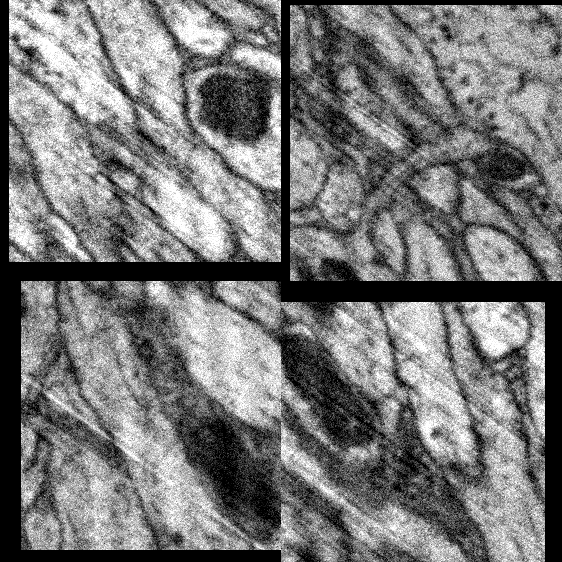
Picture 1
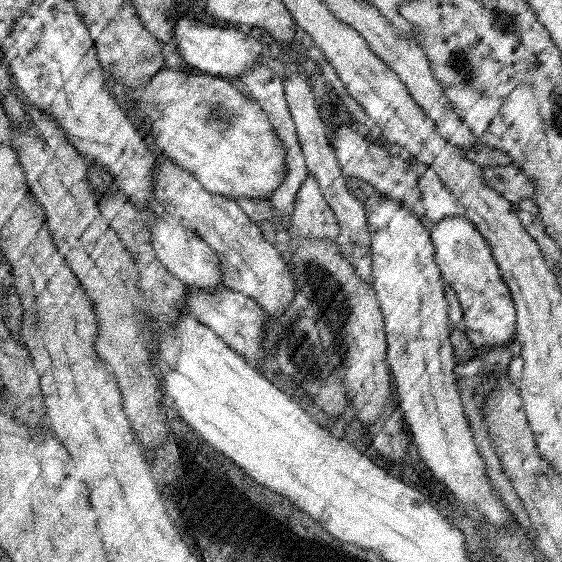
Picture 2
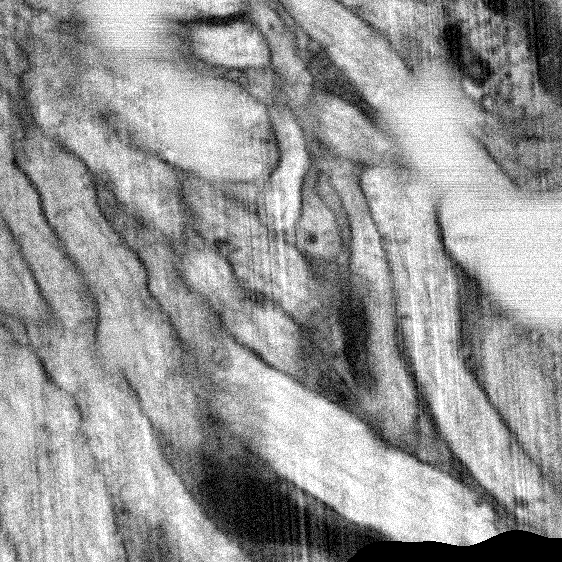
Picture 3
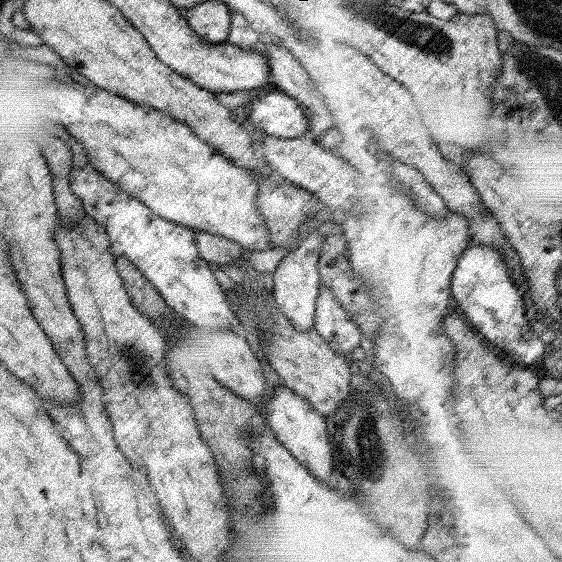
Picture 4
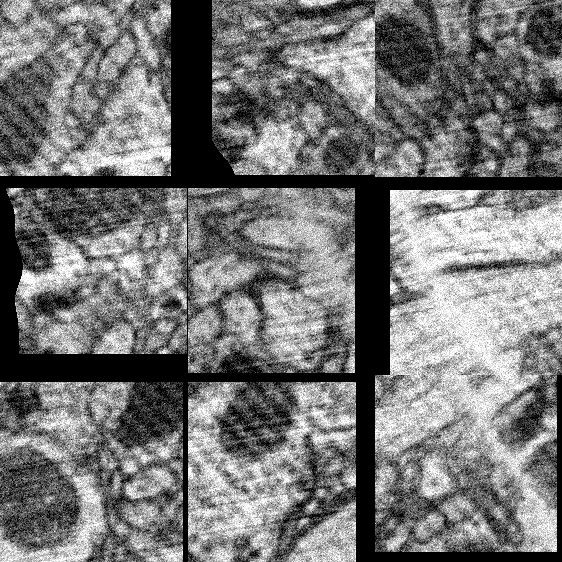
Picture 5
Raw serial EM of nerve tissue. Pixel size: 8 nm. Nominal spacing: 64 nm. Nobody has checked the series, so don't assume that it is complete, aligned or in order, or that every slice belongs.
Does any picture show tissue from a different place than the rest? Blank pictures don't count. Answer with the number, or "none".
5

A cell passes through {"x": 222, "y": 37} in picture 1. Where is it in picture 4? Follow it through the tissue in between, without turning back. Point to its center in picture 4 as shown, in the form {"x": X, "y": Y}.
{"x": 275, "y": 114}

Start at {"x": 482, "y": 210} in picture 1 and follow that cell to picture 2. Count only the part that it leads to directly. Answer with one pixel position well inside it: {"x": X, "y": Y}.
{"x": 438, "y": 203}

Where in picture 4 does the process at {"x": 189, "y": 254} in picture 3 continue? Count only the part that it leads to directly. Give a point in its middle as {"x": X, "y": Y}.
{"x": 228, "y": 359}

